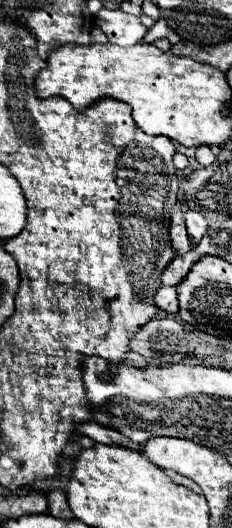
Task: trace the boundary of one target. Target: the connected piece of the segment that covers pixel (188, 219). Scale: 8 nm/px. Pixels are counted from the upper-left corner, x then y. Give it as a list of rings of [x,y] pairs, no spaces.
[[[187,209],[185,211],[185,225],[187,225],[187,235],[189,235],[191,243],[197,245],[201,241],[201,237],[205,235],[205,231],[207,231],[205,217],[195,209]]]

